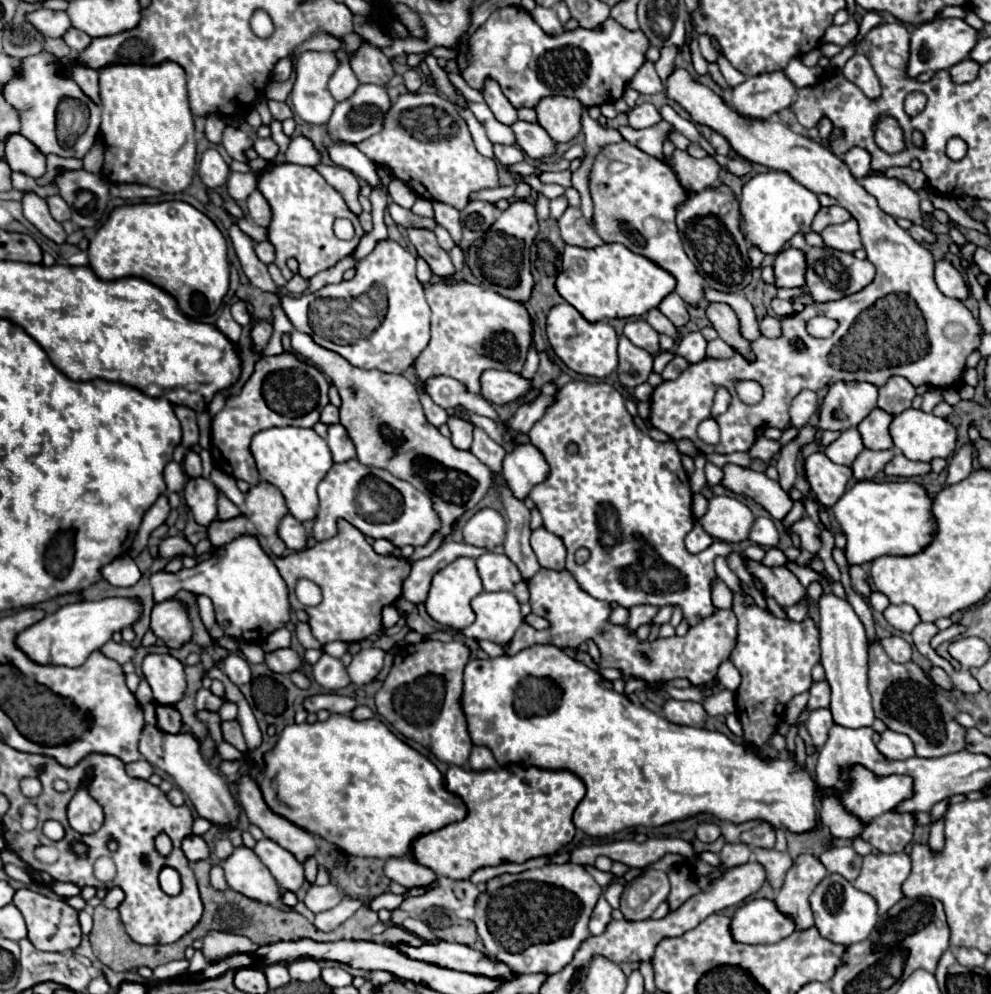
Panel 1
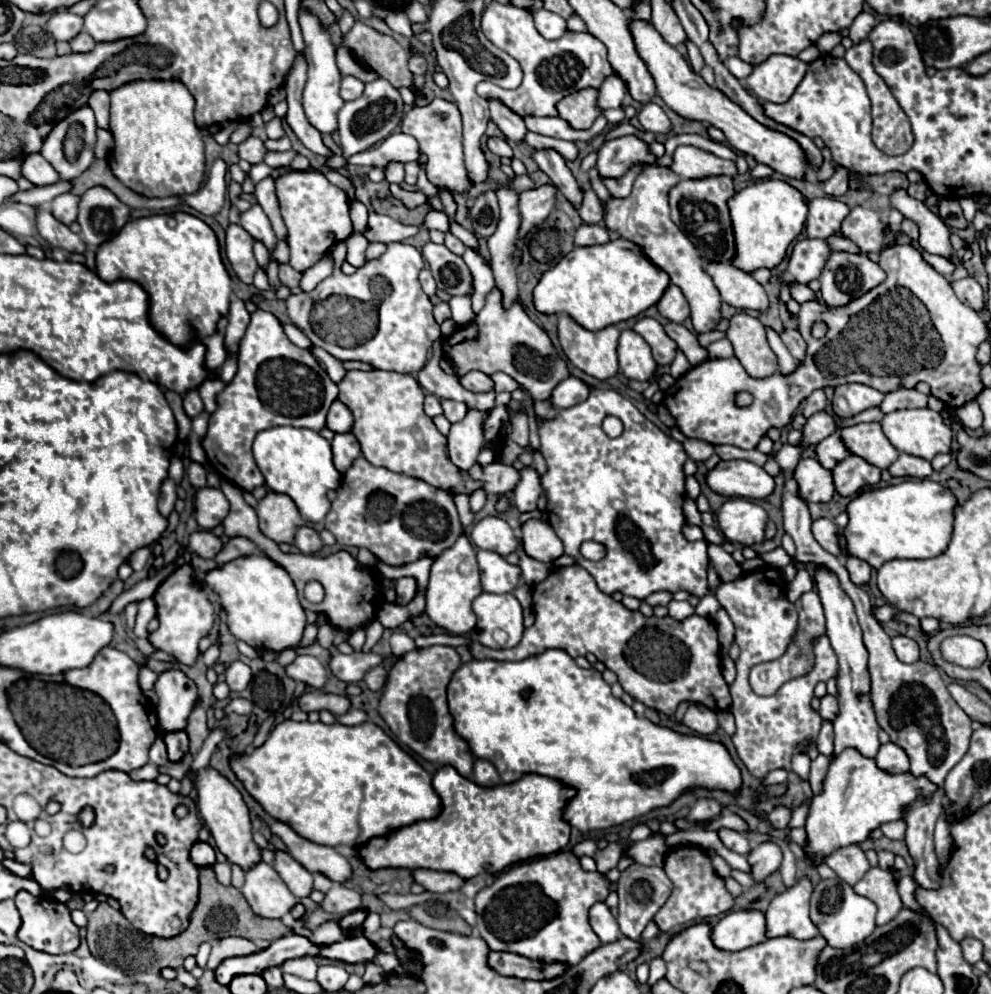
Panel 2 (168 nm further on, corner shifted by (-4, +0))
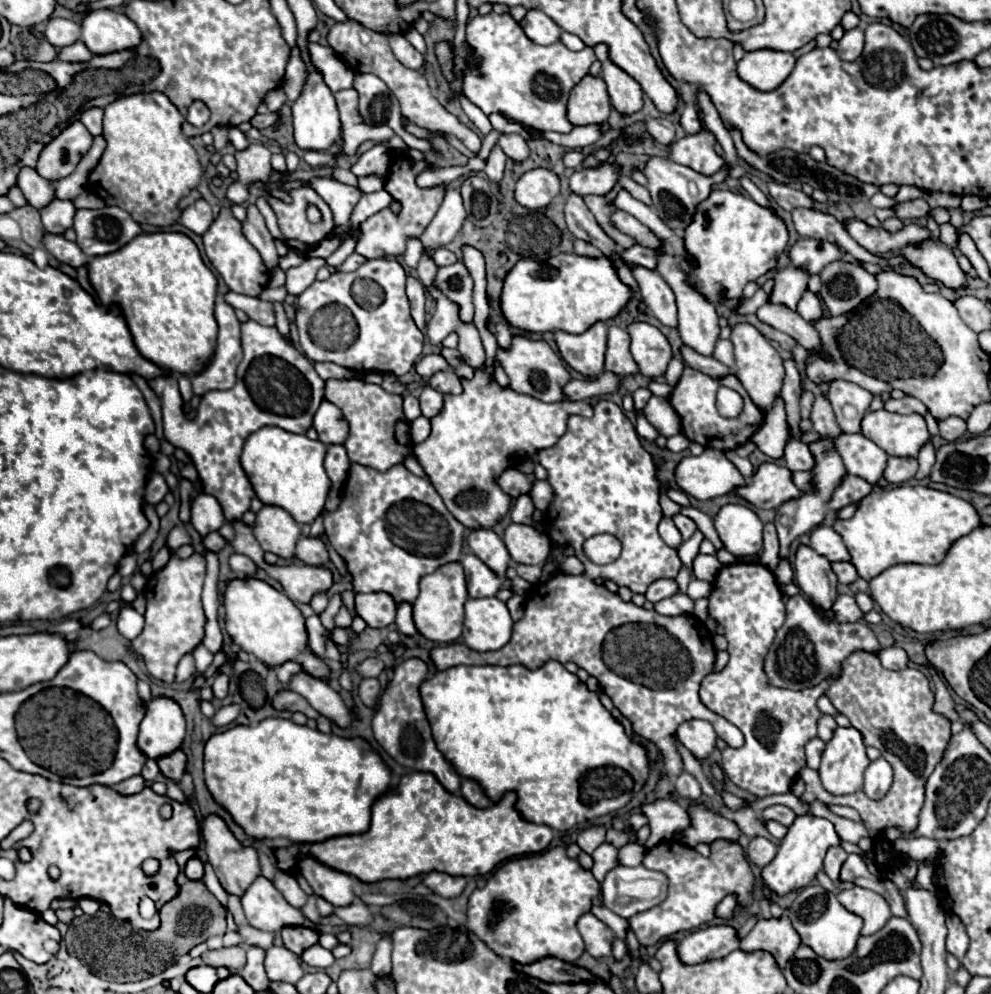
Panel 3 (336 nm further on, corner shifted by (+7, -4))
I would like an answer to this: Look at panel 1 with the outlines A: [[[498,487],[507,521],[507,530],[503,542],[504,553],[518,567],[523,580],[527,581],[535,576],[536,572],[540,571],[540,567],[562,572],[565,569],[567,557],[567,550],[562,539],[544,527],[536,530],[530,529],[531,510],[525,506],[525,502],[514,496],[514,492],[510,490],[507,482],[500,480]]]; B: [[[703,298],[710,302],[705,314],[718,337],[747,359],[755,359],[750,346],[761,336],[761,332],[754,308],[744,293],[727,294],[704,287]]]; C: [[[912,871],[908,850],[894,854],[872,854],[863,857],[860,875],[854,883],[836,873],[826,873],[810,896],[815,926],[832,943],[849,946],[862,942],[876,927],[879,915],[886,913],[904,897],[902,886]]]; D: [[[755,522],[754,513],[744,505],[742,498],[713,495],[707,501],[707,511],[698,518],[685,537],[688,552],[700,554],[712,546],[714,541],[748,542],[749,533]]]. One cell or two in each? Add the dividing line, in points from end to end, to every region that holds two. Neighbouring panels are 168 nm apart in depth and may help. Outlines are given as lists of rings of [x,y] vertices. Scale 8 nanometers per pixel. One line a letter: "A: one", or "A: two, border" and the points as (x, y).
A: two, border (533, 530), (530, 534), (529, 544), (540, 566)
B: two, border (710, 303), (712, 301), (727, 303), (737, 318), (739, 333), (750, 343)
C: two, border (853, 883), (858, 889), (866, 891), (875, 899), (878, 915)
D: two, border (696, 521), (705, 531), (715, 540)

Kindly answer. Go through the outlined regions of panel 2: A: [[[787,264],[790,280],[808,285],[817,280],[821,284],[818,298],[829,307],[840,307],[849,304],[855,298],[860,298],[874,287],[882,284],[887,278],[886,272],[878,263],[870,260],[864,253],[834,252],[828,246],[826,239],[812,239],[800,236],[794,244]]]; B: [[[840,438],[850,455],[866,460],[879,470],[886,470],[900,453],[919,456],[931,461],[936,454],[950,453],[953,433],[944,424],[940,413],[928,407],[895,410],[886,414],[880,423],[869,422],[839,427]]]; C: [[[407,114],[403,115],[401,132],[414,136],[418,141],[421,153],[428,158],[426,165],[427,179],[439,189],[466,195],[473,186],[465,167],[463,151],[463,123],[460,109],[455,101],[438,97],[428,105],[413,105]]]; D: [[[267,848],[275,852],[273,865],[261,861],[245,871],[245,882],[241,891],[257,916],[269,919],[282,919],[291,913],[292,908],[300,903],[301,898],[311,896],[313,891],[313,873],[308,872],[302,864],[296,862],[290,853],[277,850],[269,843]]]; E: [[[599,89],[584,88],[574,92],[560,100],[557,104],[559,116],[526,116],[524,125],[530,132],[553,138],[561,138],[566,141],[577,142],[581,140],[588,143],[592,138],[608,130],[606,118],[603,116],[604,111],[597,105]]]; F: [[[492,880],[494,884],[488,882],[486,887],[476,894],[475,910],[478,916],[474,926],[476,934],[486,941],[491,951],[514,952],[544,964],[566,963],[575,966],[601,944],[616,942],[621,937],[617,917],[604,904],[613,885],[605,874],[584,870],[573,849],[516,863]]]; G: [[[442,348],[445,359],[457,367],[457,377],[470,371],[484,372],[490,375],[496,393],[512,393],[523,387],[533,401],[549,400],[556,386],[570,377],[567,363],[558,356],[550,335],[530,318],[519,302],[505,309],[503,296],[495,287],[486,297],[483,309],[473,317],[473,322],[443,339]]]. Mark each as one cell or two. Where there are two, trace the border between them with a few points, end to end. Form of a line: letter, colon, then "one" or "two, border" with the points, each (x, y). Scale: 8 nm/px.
A: two, border (833, 251), (825, 261), (818, 278)
B: two, border (880, 423), (879, 425), (885, 437), (900, 452)
C: one
D: two, border (273, 865), (272, 867), (279, 878), (299, 899)
E: two, border (602, 115), (590, 127), (584, 129), (572, 127), (562, 118), (558, 117)
F: two, border (603, 902), (598, 901), (594, 903), (588, 910), (589, 926), (601, 943)
G: two, border (490, 375), (494, 371), (503, 371), (520, 386)

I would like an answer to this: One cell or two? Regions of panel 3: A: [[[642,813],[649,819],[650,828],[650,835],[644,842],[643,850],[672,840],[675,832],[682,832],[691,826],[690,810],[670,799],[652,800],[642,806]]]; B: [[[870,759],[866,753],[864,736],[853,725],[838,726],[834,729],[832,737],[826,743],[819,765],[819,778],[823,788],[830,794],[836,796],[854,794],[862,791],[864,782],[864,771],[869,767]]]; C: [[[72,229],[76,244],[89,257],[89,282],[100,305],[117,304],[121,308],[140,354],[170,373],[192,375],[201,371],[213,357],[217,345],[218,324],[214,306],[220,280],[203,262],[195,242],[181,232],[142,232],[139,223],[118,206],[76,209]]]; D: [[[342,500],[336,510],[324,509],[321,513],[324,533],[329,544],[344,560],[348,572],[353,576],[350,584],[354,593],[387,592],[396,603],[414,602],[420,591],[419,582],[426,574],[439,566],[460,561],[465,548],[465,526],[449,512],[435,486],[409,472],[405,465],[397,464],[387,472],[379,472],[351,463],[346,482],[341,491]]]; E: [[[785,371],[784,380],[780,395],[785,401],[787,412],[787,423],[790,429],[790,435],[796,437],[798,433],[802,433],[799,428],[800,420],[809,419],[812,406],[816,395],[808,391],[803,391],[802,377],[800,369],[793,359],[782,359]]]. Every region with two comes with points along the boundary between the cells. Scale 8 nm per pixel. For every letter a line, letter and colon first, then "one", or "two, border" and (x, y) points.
A: one
B: one
C: two, border (141, 230), (115, 251), (94, 255), (89, 258)
D: one
E: two, border (802, 390), (798, 399), (799, 415), (802, 418)

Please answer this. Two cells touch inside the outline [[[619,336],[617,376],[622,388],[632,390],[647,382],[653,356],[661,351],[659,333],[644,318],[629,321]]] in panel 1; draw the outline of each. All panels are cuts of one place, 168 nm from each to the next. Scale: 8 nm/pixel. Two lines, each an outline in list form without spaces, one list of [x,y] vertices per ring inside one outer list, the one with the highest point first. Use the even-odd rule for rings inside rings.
[[[644,318],[629,321],[623,329],[623,335],[638,348],[656,356],[661,351],[659,333]]]
[[[624,335],[619,336],[617,376],[622,388],[632,390],[647,382],[653,368],[652,354],[634,346]]]

